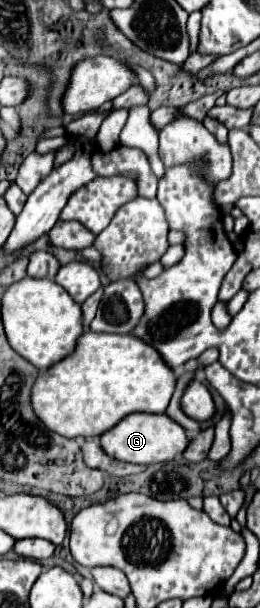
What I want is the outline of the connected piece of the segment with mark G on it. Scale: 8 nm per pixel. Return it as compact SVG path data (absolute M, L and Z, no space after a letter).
M134 412L122 418L114 428L110 428L100 436L100 442L102 450L108 456L146 466L152 462L168 462L178 454L182 454L190 444L186 430L178 422L174 422L168 414L144 414L144 412Z

